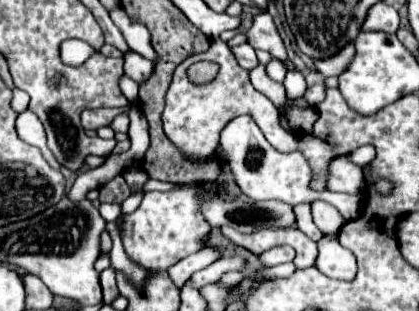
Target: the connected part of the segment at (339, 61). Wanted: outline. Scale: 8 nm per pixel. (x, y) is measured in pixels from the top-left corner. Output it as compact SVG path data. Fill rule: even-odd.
M347 45L339 53L335 53L335 57L329 57L327 61L315 61L315 69L319 73L323 73L325 77L331 77L331 75L339 77L347 69L347 65L351 63L353 53L355 53L355 47Z

